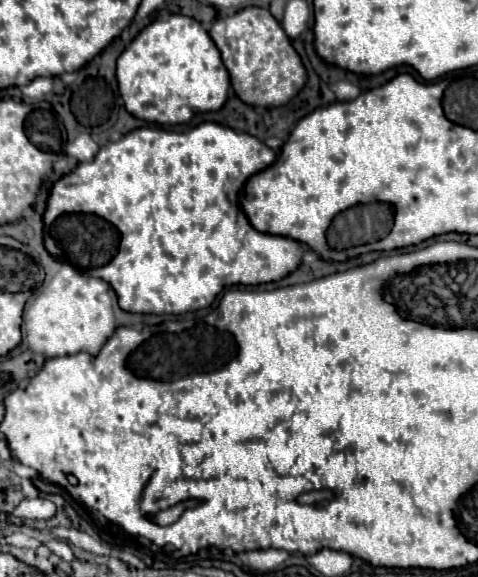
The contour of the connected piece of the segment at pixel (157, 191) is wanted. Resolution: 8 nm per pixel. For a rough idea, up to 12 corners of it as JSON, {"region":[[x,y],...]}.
{"region":[[136,128],[52,184],[56,260],[126,312],[208,308],[302,246],[238,192],[276,154]]}

